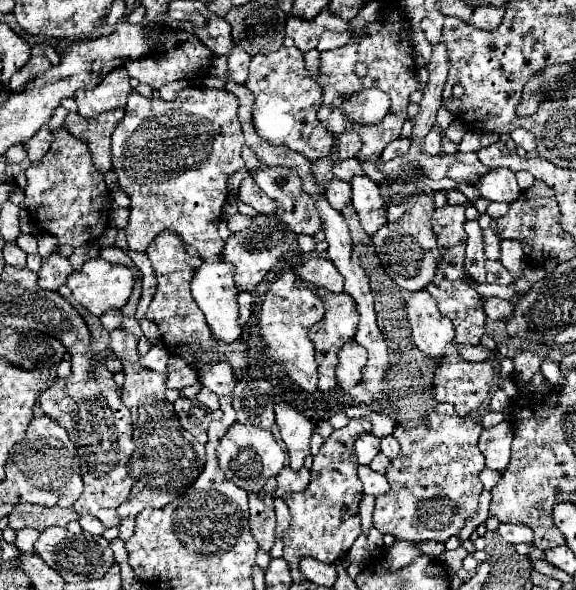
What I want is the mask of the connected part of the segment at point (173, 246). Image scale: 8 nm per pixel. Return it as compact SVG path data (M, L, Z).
M160 233L150 247L146 249L146 255L150 257L154 269L156 269L156 295L148 307L146 319L158 325L162 339L166 343L166 349L174 357L182 357L186 365L194 369L206 369L214 363L228 363L232 367L234 379L242 381L248 379L248 343L238 339L234 343L222 343L218 337L214 337L212 329L208 327L204 313L196 305L192 293L190 293L190 279L194 277L194 271L198 267L198 261L186 253L186 245L180 237L174 237L174 233Z

